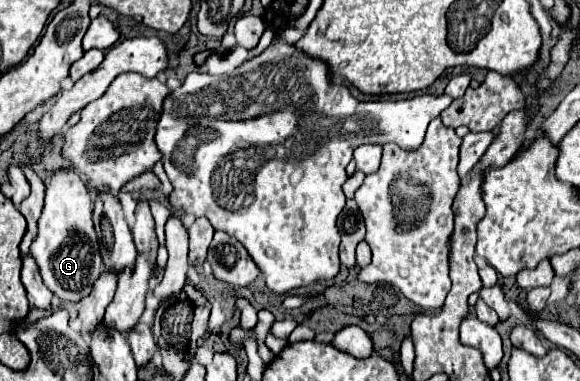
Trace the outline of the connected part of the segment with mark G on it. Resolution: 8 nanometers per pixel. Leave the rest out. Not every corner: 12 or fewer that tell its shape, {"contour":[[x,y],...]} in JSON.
{"contour":[[74,170],[44,176],[30,254],[62,302],[90,294],[102,258]]}

